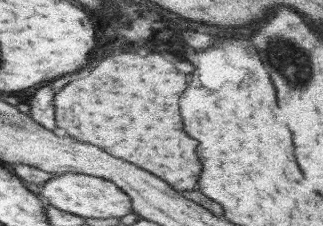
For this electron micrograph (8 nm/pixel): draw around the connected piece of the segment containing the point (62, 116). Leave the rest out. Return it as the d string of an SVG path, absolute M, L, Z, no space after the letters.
M119 53L105 57L85 79L67 83L55 95L56 125L63 127L71 137L79 141L93 143L119 159L125 159L129 163L135 163L137 167L143 167L145 171L151 171L153 175L171 183L171 187L175 187L177 191L189 191L197 185L201 163L195 153L197 143L185 133L183 119L179 115L179 97L187 87L185 79L185 73L179 73L171 61L157 53L151 53L147 57L135 53Z

